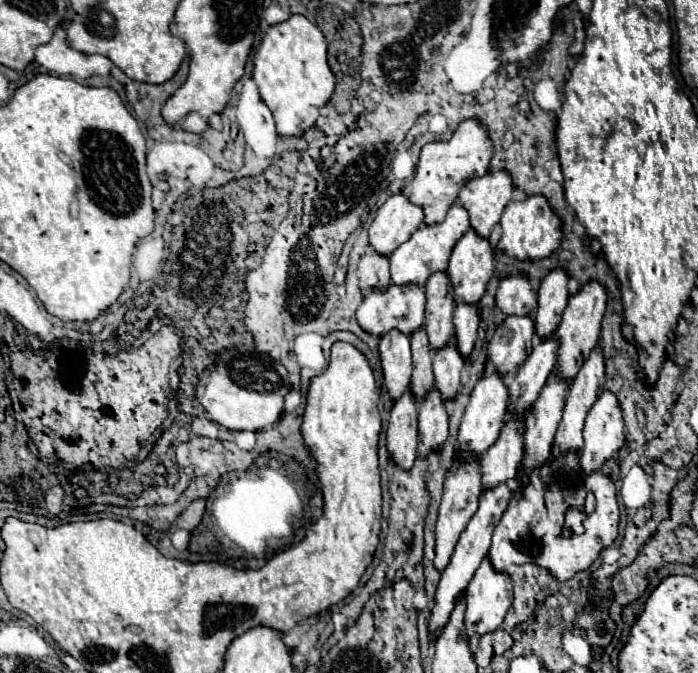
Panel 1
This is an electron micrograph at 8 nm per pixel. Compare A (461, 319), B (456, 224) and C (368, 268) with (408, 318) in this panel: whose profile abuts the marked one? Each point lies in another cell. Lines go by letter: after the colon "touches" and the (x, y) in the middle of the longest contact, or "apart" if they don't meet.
A: apart
B: touches (407, 282)
C: touches (377, 287)

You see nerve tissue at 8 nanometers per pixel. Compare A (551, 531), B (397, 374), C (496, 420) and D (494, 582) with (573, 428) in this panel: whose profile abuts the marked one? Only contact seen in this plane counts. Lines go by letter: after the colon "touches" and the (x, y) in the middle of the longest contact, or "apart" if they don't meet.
A: touches (566, 451)
B: apart
C: apart
D: apart

